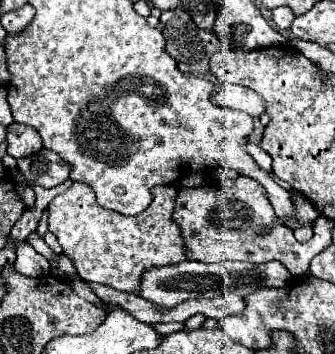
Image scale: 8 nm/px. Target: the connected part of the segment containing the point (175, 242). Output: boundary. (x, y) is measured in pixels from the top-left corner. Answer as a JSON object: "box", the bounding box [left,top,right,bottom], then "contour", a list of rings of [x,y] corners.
{"box":[47,182,185,292],"contour":[[[75,182],[67,192],[49,202],[47,224],[49,232],[53,232],[63,246],[63,254],[73,262],[85,282],[103,284],[121,292],[137,292],[143,270],[185,260],[181,230],[177,230],[177,224],[171,220],[175,198],[175,186],[157,186],[153,188],[149,210],[139,216],[123,216],[99,206],[93,190],[83,182]]]}

